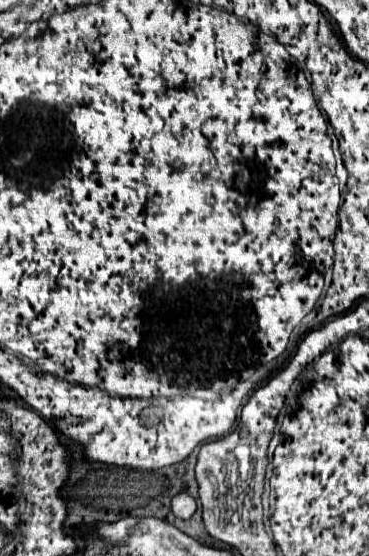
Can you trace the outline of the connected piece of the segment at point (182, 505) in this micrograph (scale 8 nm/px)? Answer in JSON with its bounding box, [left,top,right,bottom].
[171,493,197,519]

